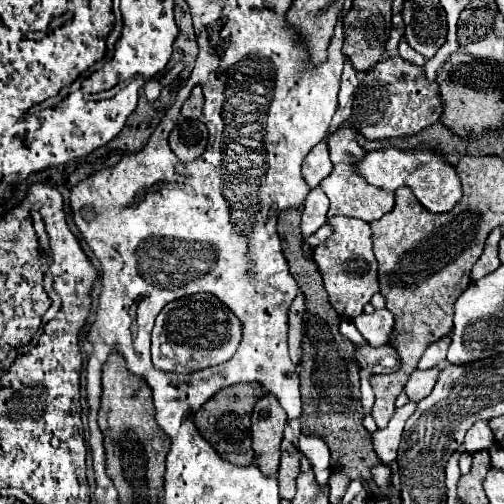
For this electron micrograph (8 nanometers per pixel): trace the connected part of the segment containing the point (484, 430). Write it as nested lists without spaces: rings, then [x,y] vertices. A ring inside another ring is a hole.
[[[478,421],[468,429],[466,439],[464,439],[464,449],[468,453],[476,453],[476,451],[482,451],[482,449],[490,449],[490,445],[494,445],[494,443],[496,443],[494,433],[488,427],[488,423]]]

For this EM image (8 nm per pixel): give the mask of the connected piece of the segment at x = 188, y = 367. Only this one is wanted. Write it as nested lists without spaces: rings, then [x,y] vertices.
[[[196,293],[170,301],[156,317],[152,329],[152,363],[168,373],[194,373],[228,361],[240,343],[242,323],[214,295]]]

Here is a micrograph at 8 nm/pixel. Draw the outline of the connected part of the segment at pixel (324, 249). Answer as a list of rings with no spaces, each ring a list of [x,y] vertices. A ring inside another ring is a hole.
[[[342,215],[330,217],[328,223],[334,227],[334,233],[314,249],[314,261],[320,267],[330,303],[334,305],[338,315],[354,319],[356,315],[362,313],[364,305],[372,299],[372,295],[380,291],[378,261],[372,253],[372,229],[370,223],[362,223],[354,217],[342,217]]]

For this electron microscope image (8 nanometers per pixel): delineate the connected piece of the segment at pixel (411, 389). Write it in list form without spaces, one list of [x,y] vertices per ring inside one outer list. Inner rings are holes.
[[[444,365],[440,367],[434,367],[434,369],[428,369],[428,371],[420,371],[416,369],[406,387],[404,387],[404,393],[408,395],[408,401],[414,401],[414,403],[420,403],[424,397],[428,397],[428,393],[432,391],[434,383],[436,383],[436,377],[440,373],[440,369],[444,369]]]

